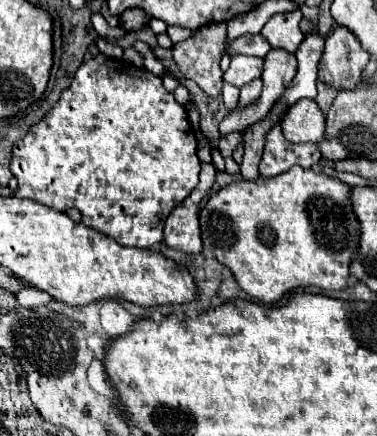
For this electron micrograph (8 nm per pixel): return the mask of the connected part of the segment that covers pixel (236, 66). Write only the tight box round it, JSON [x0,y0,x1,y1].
[223,54,262,88]

